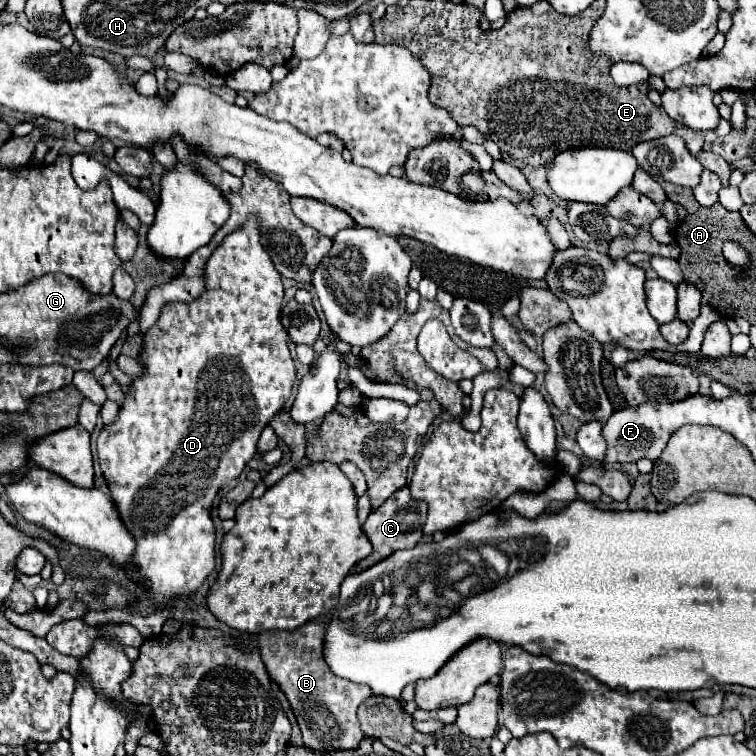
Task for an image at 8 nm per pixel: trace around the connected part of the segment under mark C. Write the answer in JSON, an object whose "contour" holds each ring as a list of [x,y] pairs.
{"contour":[[[403,486],[399,492],[395,492],[391,498],[387,498],[379,508],[375,508],[371,512],[371,516],[363,524],[363,530],[373,544],[373,552],[367,558],[363,558],[361,562],[357,562],[353,566],[353,572],[361,572],[361,570],[377,564],[379,560],[387,558],[393,550],[413,548],[423,536],[425,516],[427,516],[427,504],[423,500],[415,500],[409,492],[409,486]]]}

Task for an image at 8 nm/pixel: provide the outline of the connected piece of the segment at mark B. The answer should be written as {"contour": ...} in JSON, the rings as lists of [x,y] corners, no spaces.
{"contour":[[[305,624],[297,630],[265,630],[257,638],[241,636],[239,644],[253,644],[261,648],[261,658],[281,690],[287,694],[299,728],[303,732],[303,742],[313,750],[347,750],[357,748],[363,734],[359,730],[357,708],[363,700],[371,696],[371,690],[363,684],[355,684],[343,678],[337,678],[329,672],[323,662],[321,646],[323,646],[323,630],[325,624]]]}

